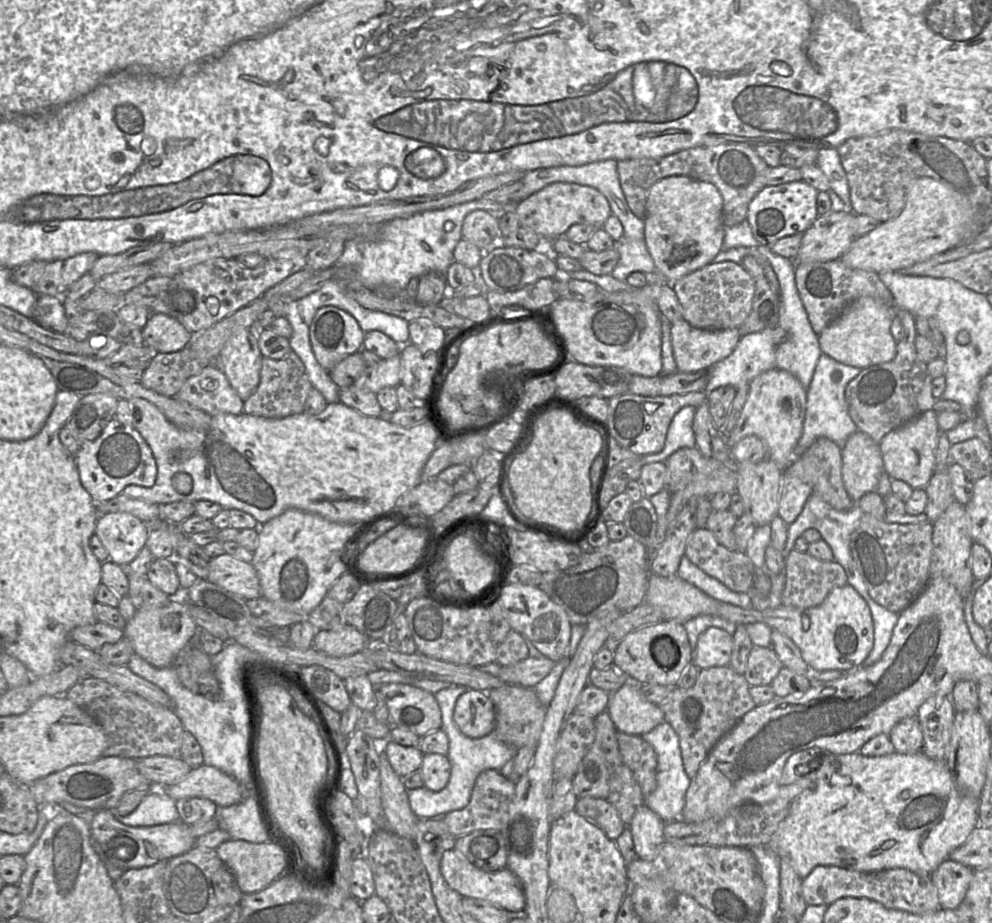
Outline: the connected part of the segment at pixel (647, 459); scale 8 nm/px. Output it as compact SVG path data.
M686 406L674 415L668 427L664 448L659 453L642 456L643 465L665 462L680 448L696 448L692 429L695 411L695 407Z

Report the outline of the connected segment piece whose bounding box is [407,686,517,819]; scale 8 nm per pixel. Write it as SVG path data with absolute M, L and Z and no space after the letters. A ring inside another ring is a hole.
M452 686L435 693L441 711L441 729L449 739L447 757L451 764L448 784L440 791L432 791L425 786L407 791L412 811L419 819L440 819L449 812L461 810L468 805L477 776L484 770L494 769L504 777L513 780L513 761L516 754L514 747L500 741L494 730L481 738L469 738L462 734L453 720L453 712L458 697L468 690L464 686Z

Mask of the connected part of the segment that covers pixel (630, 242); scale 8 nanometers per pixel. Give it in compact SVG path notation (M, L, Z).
M623 238L615 243L615 248L620 255L619 261L611 273L615 279L625 281L633 272L652 274L655 271L655 263L645 240Z

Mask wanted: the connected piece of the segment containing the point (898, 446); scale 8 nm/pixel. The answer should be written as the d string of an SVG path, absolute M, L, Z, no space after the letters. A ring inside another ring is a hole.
M934 409L928 410L911 421L886 434L880 442L884 471L891 479L906 482L913 490L925 488L935 472L936 448L941 432Z

